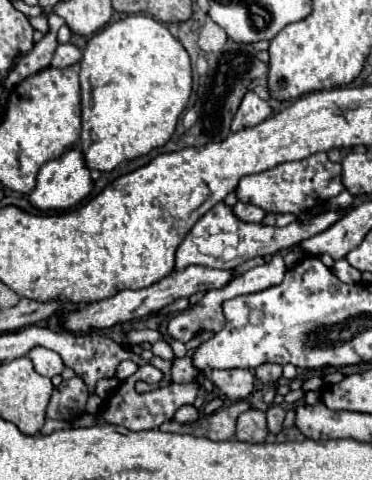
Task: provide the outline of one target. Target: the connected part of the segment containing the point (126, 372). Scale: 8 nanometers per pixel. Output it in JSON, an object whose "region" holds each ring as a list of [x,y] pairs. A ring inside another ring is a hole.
{"region":[[[125,360],[125,362],[119,364],[119,368],[117,368],[117,372],[115,372],[115,378],[123,382],[123,380],[127,380],[133,372],[137,372],[137,364],[131,362],[131,360]]]}

